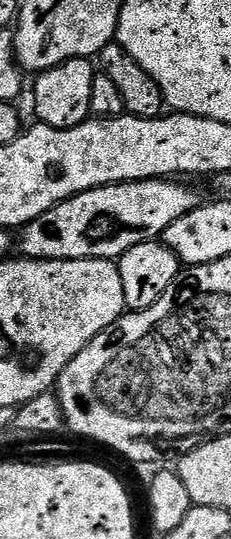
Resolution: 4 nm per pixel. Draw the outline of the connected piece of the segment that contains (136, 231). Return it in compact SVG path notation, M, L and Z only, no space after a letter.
M182 180L122 181L119 185L102 185L96 189L78 193L77 196L54 205L52 209L45 211L45 215L24 225L17 237L17 249L23 252L20 254L24 258L33 261L80 261L81 259L115 261L123 257L125 251L141 243L162 238L163 232L173 223L177 223L181 215L189 215L189 211L204 204L205 197L179 181Z

